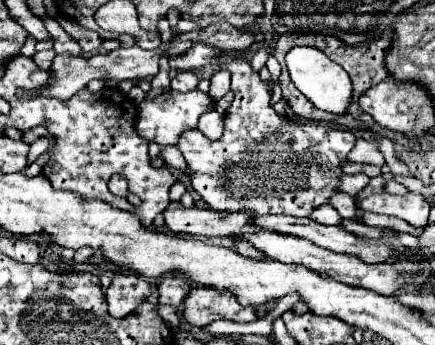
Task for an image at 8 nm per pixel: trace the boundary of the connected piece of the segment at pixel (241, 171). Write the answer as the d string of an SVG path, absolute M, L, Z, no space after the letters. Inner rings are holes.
M219 55L219 61L231 73L231 91L235 93L235 101L225 113L225 131L217 141L209 141L201 135L199 129L187 131L183 139L179 139L177 147L189 163L189 179L193 189L203 197L203 201L213 211L243 211L249 215L257 213L287 213L293 217L305 217L315 207L329 201L333 193L337 193L335 185L339 181L341 163L347 159L347 153L355 145L355 135L351 130L323 127L319 123L295 123L289 117L279 117L275 109L269 105L271 93L267 91L267 83L259 79L245 57L227 57ZM291 145L313 145L313 153L293 153Z

